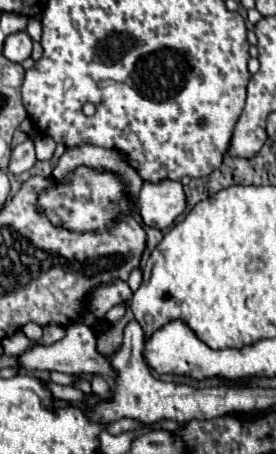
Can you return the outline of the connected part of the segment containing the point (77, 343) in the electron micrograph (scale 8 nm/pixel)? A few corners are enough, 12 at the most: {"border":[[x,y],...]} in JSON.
{"border":[[71,324],[65,338],[19,356],[27,370],[117,378],[93,330]]}

